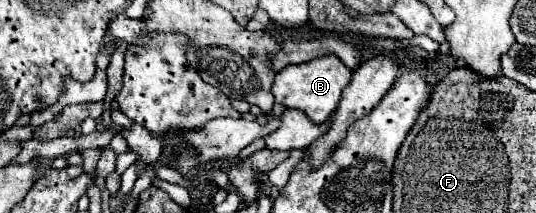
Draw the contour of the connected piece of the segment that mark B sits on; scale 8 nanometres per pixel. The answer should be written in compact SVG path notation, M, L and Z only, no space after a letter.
M321 56L321 58L315 58L305 64L285 66L281 72L275 74L271 92L273 92L277 104L283 104L285 108L301 110L315 124L323 124L331 116L331 112L337 108L341 92L351 82L351 76L353 76L353 72L339 58Z

